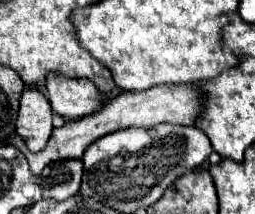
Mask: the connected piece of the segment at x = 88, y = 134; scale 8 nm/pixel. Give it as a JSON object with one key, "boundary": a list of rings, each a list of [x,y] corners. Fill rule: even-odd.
{"boundary":[[[161,84],[161,86],[153,86],[149,90],[143,92],[121,92],[119,96],[115,96],[113,100],[109,100],[99,112],[79,118],[79,120],[67,120],[65,126],[55,128],[47,148],[33,154],[27,148],[23,148],[23,154],[29,162],[29,168],[33,174],[41,174],[45,166],[49,166],[51,162],[61,162],[65,158],[69,160],[81,160],[85,148],[95,142],[97,138],[123,130],[123,128],[153,128],[161,122],[173,122],[173,124],[193,124],[201,104],[203,104],[203,94],[199,92],[199,88],[195,84]]]}

